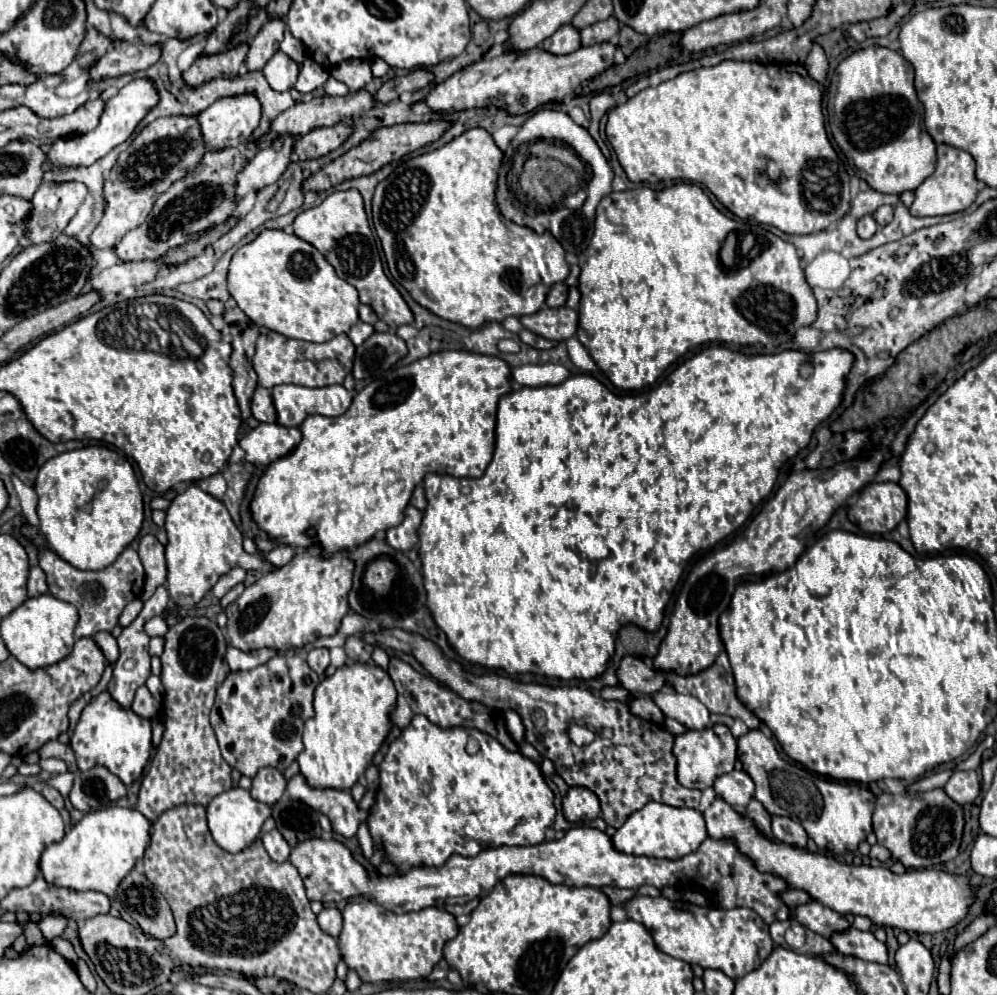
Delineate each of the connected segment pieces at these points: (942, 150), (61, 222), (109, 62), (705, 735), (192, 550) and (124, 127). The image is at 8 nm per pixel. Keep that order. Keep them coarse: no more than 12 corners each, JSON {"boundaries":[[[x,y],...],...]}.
{"boundaries":[[[938,145],[910,213],[950,215],[978,193],[970,153]],[[44,181],[32,197],[28,243],[58,237],[86,193]],[[120,41],[90,73],[118,77],[148,69],[160,59],[158,43]],[[724,725],[674,739],[678,781],[706,789],[736,763]],[[192,483],[166,509],[168,591],[192,607],[242,549],[222,501]],[[150,79],[106,101],[100,125],[58,139],[48,159],[92,165],[124,143],[160,101]]]}

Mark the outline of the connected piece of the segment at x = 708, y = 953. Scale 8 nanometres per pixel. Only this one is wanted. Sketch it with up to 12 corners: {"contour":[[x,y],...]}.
{"contour":[[628,899],[656,947],[730,979],[774,951],[752,909]]}

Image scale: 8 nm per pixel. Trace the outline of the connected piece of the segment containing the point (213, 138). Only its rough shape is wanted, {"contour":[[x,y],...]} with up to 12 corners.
{"contour":[[252,93],[198,115],[208,149],[238,147],[258,127]]}

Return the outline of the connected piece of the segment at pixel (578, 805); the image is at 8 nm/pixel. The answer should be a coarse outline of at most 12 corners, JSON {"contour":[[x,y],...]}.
{"contour":[[572,787],[562,801],[570,823],[600,817],[600,801],[586,787]]}

